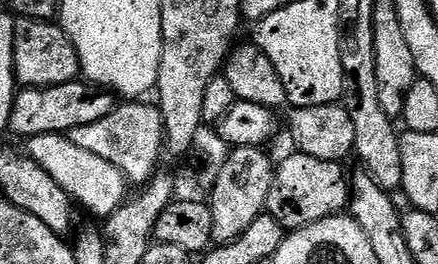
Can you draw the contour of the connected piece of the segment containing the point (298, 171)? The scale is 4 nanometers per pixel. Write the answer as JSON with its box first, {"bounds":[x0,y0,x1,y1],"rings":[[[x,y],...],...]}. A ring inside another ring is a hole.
{"bounds":[266,152,350,232],"rings":[[[292,152],[275,167],[266,213],[288,232],[323,221],[326,217],[343,215],[350,206],[350,178],[346,170],[344,174],[343,168],[339,162]]]}

